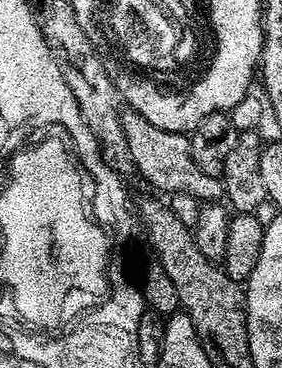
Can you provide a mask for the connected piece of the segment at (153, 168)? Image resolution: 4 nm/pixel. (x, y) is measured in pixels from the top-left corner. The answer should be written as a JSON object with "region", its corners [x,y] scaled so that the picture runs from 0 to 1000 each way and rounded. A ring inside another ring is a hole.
{"region":[[[440,291],[422,318],[475,459],[493,462],[543,508],[567,511],[585,527],[670,527],[706,549],[777,549],[794,541],[787,486],[727,473],[727,462],[684,440],[674,367],[571,353],[571,342],[543,342],[543,332],[500,321],[500,310],[468,293]]]}

